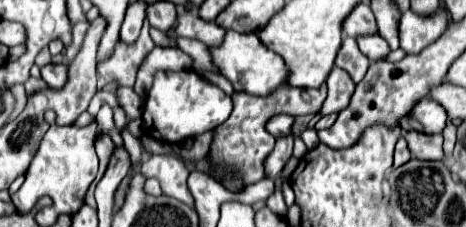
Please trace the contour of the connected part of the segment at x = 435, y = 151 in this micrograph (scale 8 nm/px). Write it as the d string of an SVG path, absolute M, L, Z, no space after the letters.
M406 131L404 139L412 157L416 159L442 159L442 135L426 135L420 131Z

